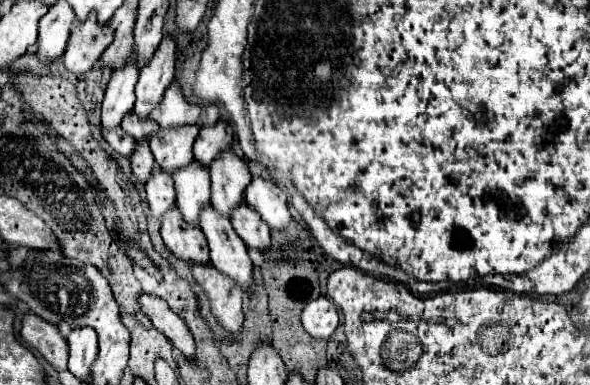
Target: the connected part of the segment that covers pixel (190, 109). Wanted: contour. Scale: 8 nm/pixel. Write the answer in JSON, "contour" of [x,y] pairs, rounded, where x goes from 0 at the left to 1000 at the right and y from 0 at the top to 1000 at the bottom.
{"contour":[[[293,210],[293,221],[283,226],[283,242],[269,283],[256,294],[256,314],[263,314],[273,335],[297,335],[297,330],[314,330],[314,325],[361,330],[371,314],[371,288],[368,278],[320,273],[307,247],[303,221]]]}

